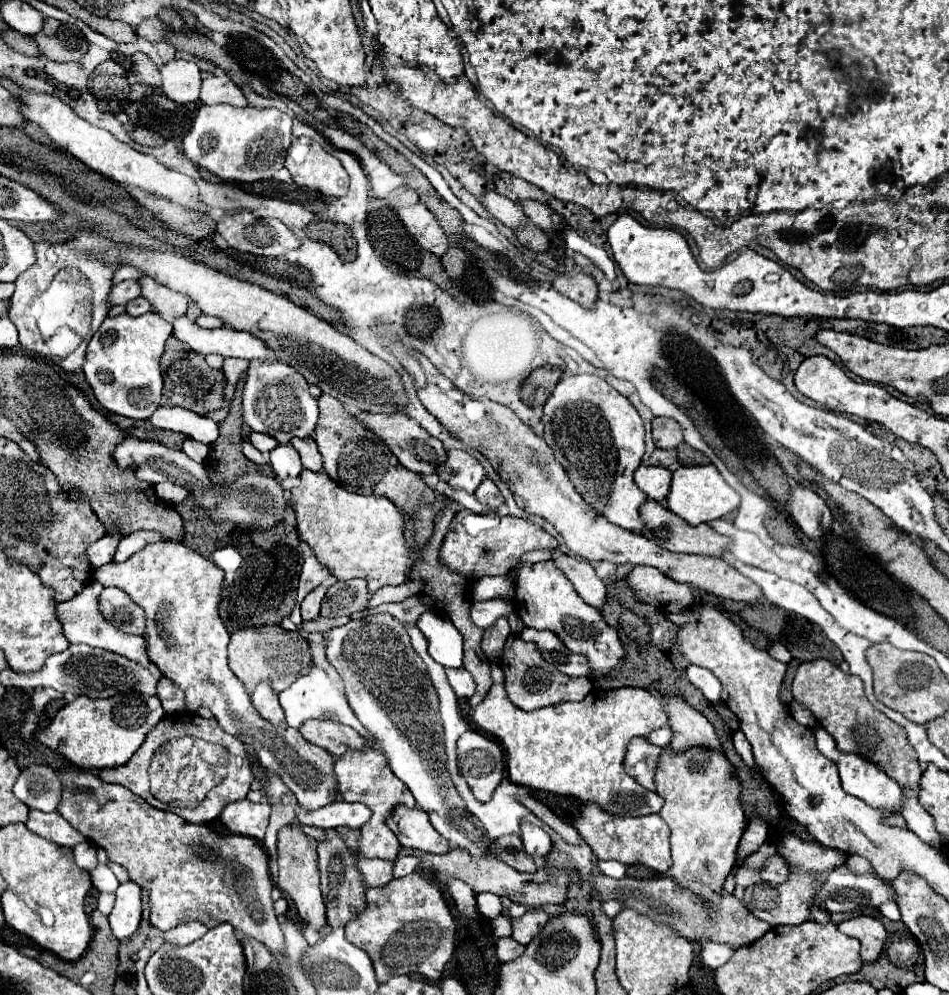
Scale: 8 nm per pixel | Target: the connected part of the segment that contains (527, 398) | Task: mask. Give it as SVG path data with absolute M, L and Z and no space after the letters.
M545 365L535 369L521 385L521 391L519 391L521 401L527 405L543 405L551 395L551 391L555 389L559 377L561 377L561 369L557 375L557 367Z

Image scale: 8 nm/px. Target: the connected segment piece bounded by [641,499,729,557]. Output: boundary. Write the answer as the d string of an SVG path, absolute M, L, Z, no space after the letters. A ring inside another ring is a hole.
M647 499L647 503L641 505L641 521L643 521L643 537L649 539L651 543L663 547L663 549L669 549L669 551L677 551L677 553L697 553L697 555L713 555L713 557L719 557L727 545L729 545L729 539L719 535L707 525L707 523L701 523L701 525L689 525L685 523L681 517L673 515L669 509L661 507L661 503L657 501L651 501ZM717 541L719 541L719 549L717 549Z

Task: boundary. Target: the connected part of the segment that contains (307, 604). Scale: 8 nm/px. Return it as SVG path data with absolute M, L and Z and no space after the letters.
M317 587L315 591L311 591L303 603L301 603L301 617L303 621L313 621L319 617L319 605L321 605L321 599L325 597L325 587Z

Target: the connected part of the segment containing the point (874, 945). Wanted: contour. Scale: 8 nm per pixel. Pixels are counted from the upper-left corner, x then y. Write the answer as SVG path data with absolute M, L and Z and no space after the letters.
M867 915L851 917L847 921L841 921L837 927L841 933L861 941L861 957L865 963L875 961L887 941L887 931L883 923L875 917L867 917Z

